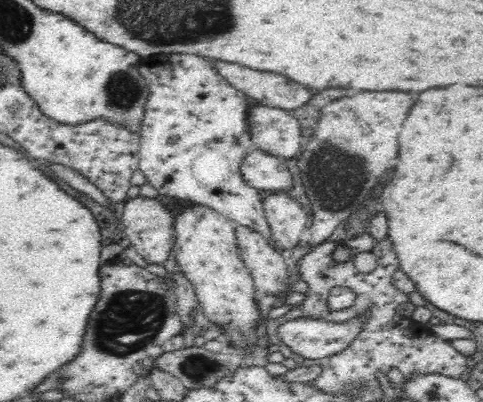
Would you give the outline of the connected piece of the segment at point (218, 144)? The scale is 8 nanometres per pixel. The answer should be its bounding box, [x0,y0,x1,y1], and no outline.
[139,53,270,236]

